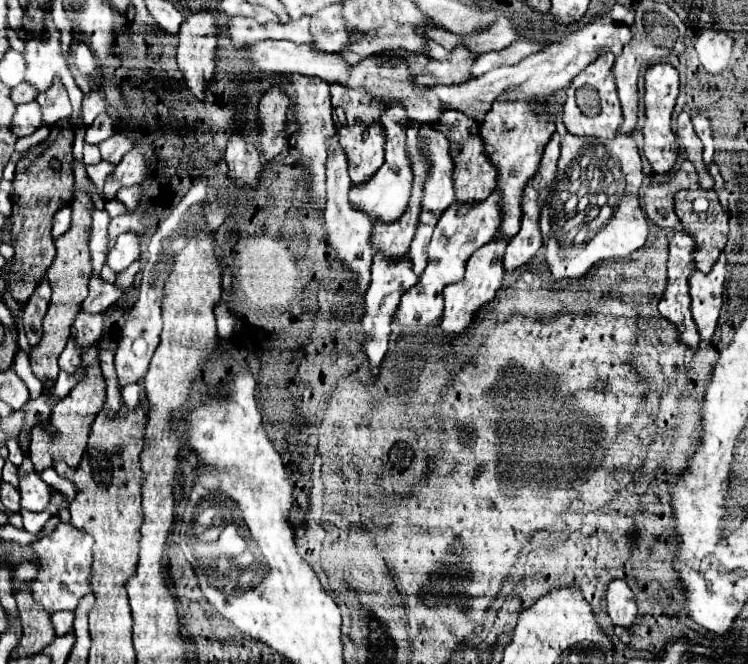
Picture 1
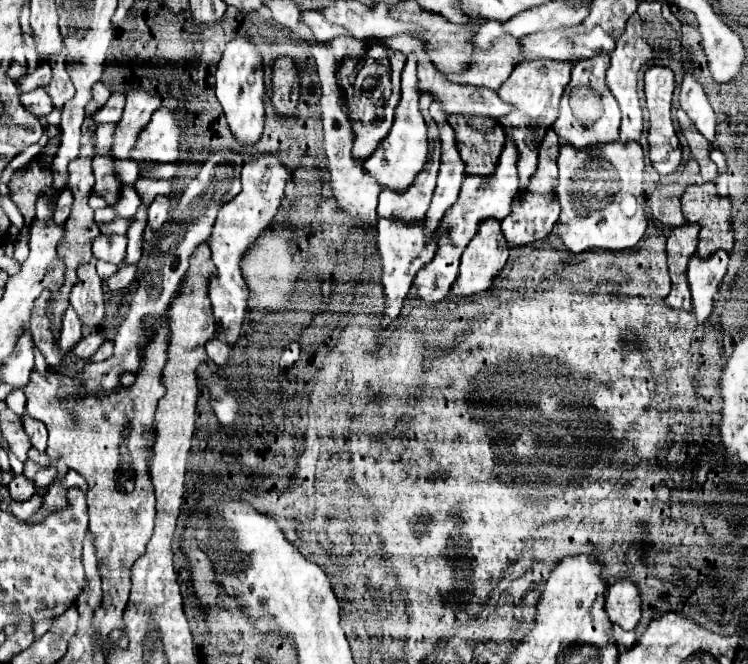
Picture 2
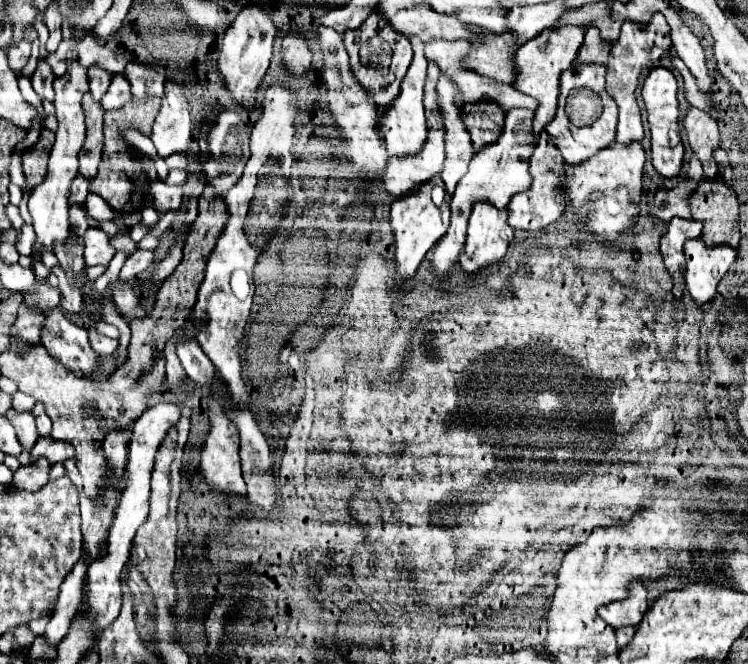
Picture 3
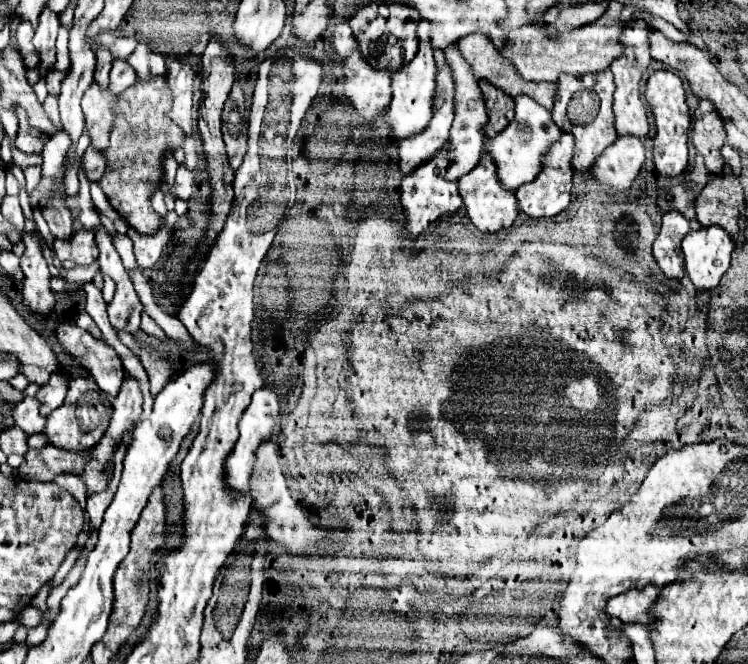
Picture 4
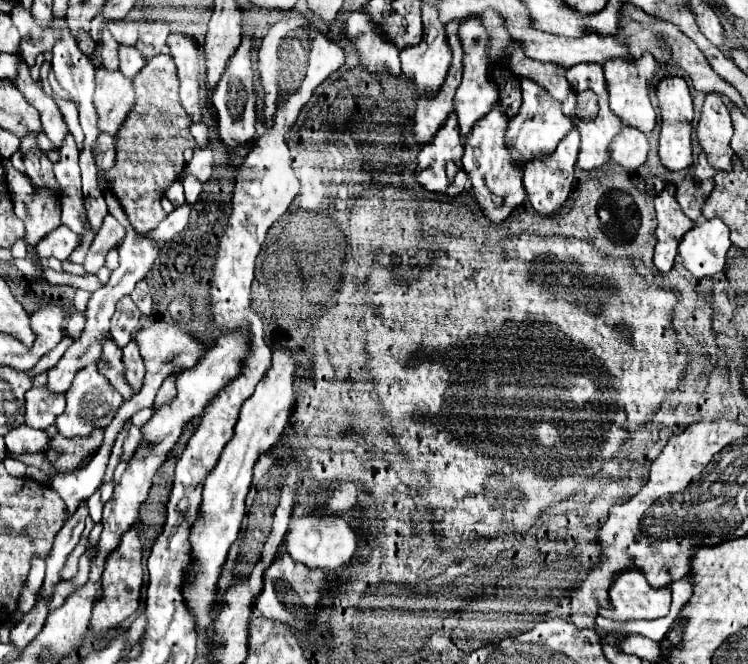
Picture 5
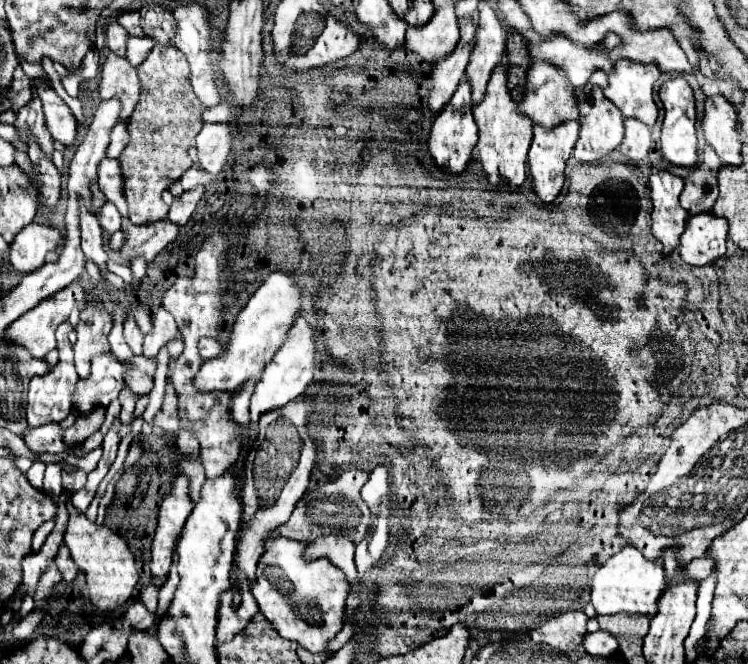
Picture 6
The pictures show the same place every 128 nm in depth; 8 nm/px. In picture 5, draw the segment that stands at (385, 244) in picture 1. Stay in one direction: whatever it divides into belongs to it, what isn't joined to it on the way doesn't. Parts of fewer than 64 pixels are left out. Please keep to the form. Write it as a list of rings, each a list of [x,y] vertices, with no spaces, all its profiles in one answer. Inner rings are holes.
[[[456,22],[446,26],[448,32],[448,42],[452,46],[452,64],[448,70],[448,76],[444,84],[438,88],[438,92],[430,98],[418,100],[416,114],[414,114],[414,130],[416,130],[416,142],[426,144],[432,140],[432,136],[438,132],[438,128],[444,124],[448,114],[452,112],[452,102],[454,102],[454,92],[460,84],[462,76],[462,48],[460,48],[460,36],[458,36],[458,26]]]

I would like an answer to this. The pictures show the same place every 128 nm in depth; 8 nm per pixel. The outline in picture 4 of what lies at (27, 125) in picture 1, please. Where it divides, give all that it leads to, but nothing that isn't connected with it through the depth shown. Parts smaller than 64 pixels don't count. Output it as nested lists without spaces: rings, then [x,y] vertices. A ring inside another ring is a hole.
[[[44,6],[38,16],[38,26],[34,30],[34,46],[40,52],[40,74],[46,74],[56,62],[56,34],[58,34],[58,16]]]

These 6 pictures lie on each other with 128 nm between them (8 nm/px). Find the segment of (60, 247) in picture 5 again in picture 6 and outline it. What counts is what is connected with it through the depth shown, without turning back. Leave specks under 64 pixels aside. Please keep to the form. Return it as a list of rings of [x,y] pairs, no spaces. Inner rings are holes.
[[[28,224],[10,244],[10,266],[18,274],[34,272],[44,264],[46,252],[62,242],[62,232],[48,224]]]

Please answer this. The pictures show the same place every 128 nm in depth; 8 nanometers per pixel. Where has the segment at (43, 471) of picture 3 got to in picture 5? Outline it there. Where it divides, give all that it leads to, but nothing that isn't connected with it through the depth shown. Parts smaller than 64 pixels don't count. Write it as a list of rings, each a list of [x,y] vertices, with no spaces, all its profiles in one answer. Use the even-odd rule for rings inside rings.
[[[96,428],[96,432],[92,432],[92,436],[64,438],[64,436],[56,434],[52,438],[46,454],[58,470],[76,468],[82,462],[82,458],[86,458],[90,452],[96,452],[100,448],[102,440],[104,440],[104,430],[102,428]]]

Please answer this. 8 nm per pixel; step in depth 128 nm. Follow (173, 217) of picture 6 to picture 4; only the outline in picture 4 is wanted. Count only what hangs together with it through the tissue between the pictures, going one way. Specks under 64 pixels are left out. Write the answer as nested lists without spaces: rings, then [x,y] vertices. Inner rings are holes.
[[[92,182],[90,184],[90,193],[92,202],[98,210],[100,210],[100,213],[107,216],[113,222],[122,218],[110,205],[107,197],[97,182]],[[128,226],[128,236],[130,240],[134,242],[134,254],[136,254],[136,262],[138,266],[144,270],[144,268],[152,268],[154,262],[160,258],[164,246],[168,244],[170,240],[170,234],[174,232],[174,226],[166,226],[162,228],[156,236],[144,236],[144,234],[138,234],[134,228]]]

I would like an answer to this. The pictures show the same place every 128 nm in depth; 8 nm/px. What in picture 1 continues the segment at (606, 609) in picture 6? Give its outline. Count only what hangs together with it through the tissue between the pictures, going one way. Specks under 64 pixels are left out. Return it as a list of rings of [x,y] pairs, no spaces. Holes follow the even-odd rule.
[[[612,580],[608,584],[608,614],[616,626],[628,628],[638,616],[638,602],[624,580]]]

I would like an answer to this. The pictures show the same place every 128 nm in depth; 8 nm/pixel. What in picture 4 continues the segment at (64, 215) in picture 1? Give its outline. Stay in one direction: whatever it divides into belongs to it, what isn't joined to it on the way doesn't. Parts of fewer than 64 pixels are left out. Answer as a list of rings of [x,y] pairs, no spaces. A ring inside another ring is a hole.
[[[86,148],[84,152],[84,170],[90,182],[100,180],[100,176],[106,172],[106,164],[104,164],[104,152],[96,152],[96,148]]]

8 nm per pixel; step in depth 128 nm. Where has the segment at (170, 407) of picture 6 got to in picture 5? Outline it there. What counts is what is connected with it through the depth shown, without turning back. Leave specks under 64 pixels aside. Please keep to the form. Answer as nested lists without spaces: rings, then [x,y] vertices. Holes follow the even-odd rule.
[[[172,372],[172,376],[168,380],[164,380],[164,384],[160,386],[160,392],[158,392],[156,402],[154,402],[154,410],[164,406],[166,402],[174,400],[174,396],[176,396],[176,376],[178,376],[178,372]]]

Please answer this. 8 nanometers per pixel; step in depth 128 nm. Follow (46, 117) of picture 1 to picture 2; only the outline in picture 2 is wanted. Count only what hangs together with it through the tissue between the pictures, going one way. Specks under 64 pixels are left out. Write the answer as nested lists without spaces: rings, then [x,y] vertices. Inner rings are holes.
[[[60,60],[52,64],[52,70],[54,70],[54,78],[52,78],[52,82],[46,86],[46,90],[48,90],[54,106],[56,106],[56,108],[62,108],[64,102],[72,98],[74,86],[72,86],[72,82],[70,82],[70,78],[68,78],[66,66],[64,66]]]

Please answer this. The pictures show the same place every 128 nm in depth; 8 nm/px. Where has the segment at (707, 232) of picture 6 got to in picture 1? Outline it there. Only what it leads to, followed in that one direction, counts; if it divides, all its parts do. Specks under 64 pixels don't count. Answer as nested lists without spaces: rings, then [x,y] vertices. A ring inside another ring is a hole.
[[[720,254],[716,264],[708,274],[694,270],[690,276],[690,296],[692,296],[692,316],[698,326],[702,340],[710,340],[716,328],[716,320],[722,306],[726,274],[726,256]]]

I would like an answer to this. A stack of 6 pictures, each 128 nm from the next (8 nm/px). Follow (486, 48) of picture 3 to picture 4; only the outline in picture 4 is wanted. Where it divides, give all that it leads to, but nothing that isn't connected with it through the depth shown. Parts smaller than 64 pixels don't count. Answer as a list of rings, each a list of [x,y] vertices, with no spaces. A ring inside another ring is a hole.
[[[622,22],[616,24],[584,24],[584,28],[576,28],[576,32],[566,32],[564,36],[556,36],[556,40],[548,40],[548,34],[542,28],[524,26],[518,30],[508,30],[508,46],[502,54],[514,62],[516,70],[534,82],[557,82],[560,74],[574,74],[582,76],[588,72],[600,72],[610,66],[612,52],[622,52],[624,46],[620,44],[618,36],[624,30]]]

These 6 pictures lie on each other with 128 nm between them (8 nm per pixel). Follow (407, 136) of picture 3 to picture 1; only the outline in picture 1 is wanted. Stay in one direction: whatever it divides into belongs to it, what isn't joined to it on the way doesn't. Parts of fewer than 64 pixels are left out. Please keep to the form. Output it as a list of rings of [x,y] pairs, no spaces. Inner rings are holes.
[[[394,104],[382,114],[380,122],[386,128],[386,148],[384,148],[386,160],[364,184],[360,184],[360,188],[352,186],[352,190],[350,190],[350,204],[354,208],[368,212],[374,220],[376,218],[382,218],[384,222],[398,220],[410,200],[414,174],[412,174],[412,164],[410,164],[408,152],[406,152],[406,126],[404,126],[406,120],[408,120],[408,116],[406,116],[406,108],[402,104]]]

